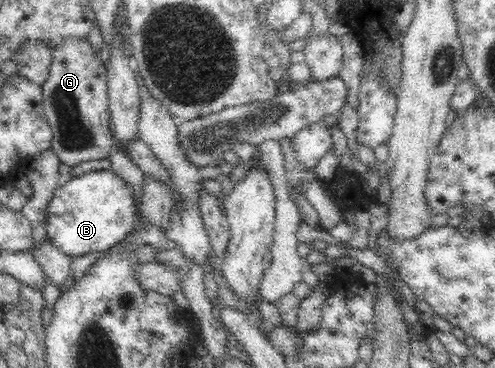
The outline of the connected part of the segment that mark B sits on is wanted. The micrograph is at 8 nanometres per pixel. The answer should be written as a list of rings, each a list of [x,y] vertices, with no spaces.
[[[112,170],[91,171],[70,180],[53,191],[44,216],[48,243],[70,259],[90,253],[103,253],[126,238],[136,219],[131,191]]]

